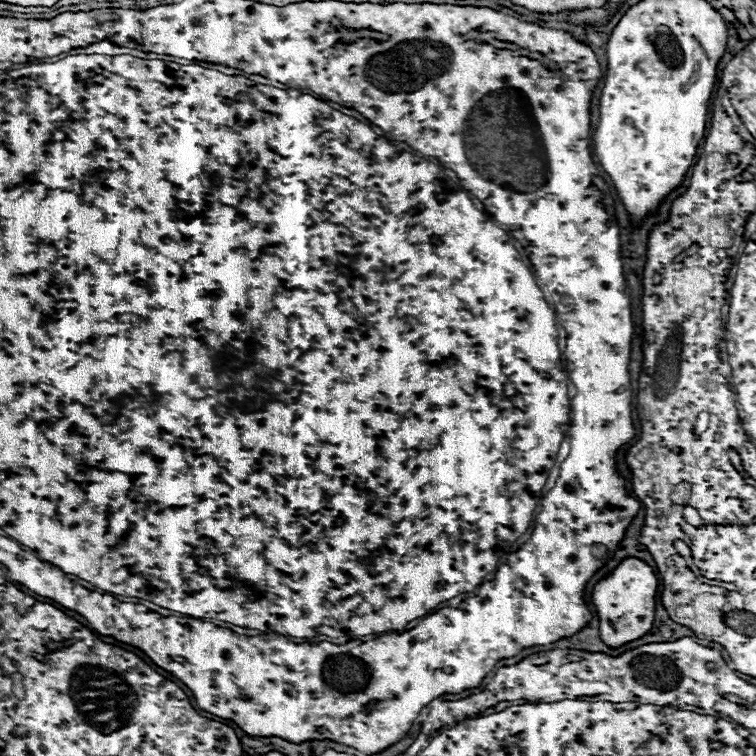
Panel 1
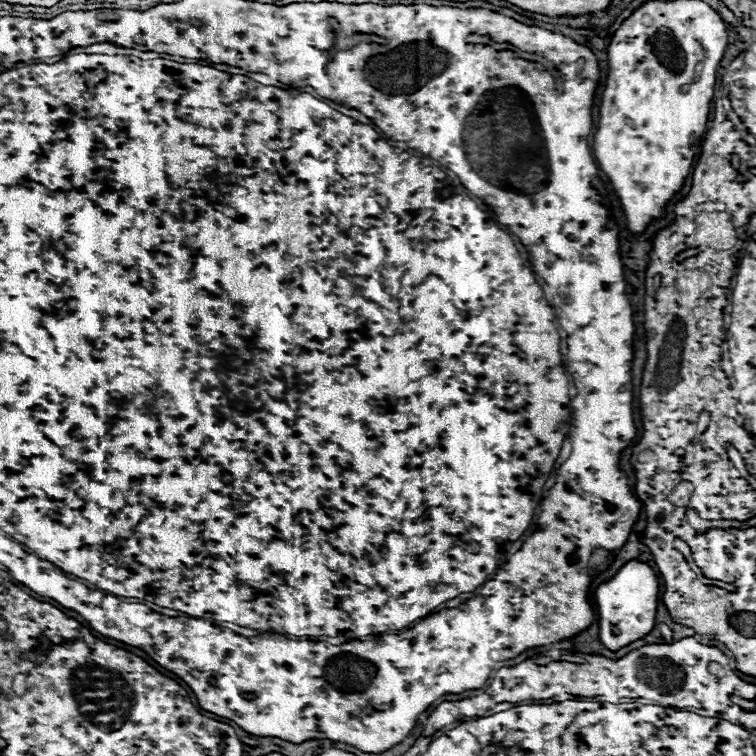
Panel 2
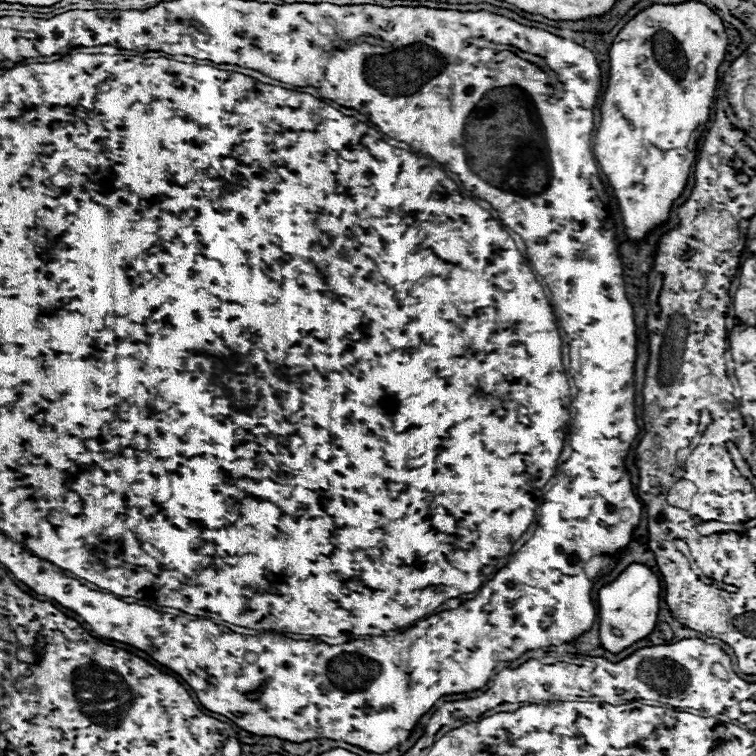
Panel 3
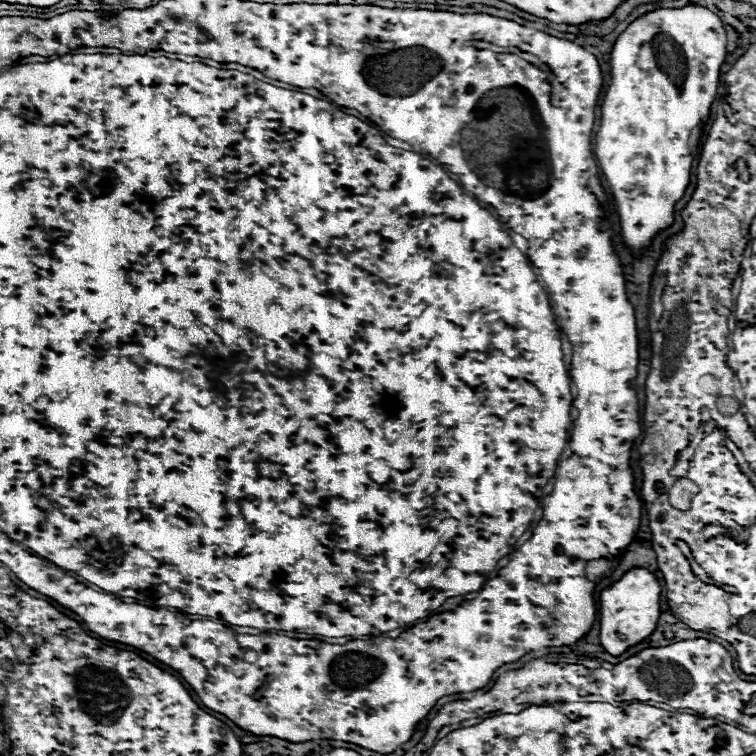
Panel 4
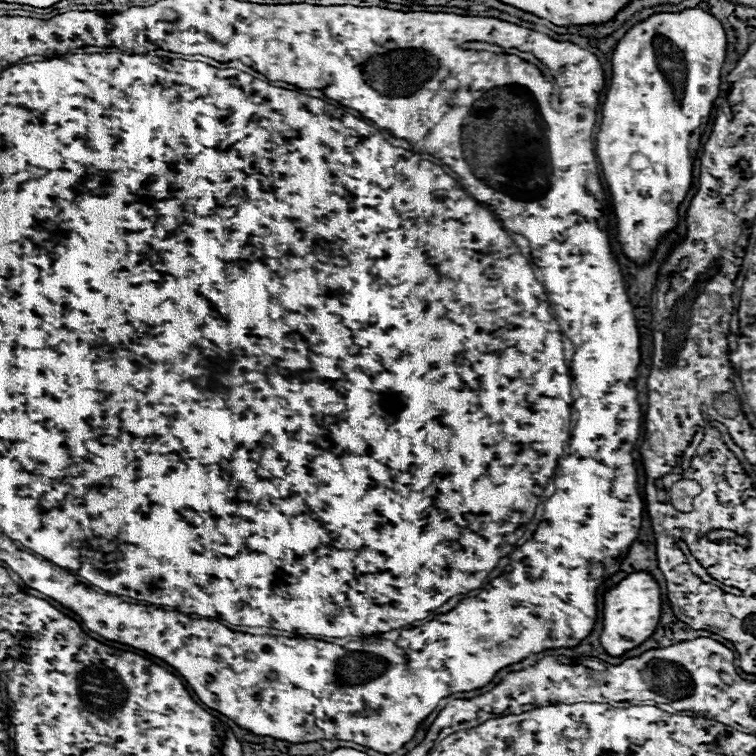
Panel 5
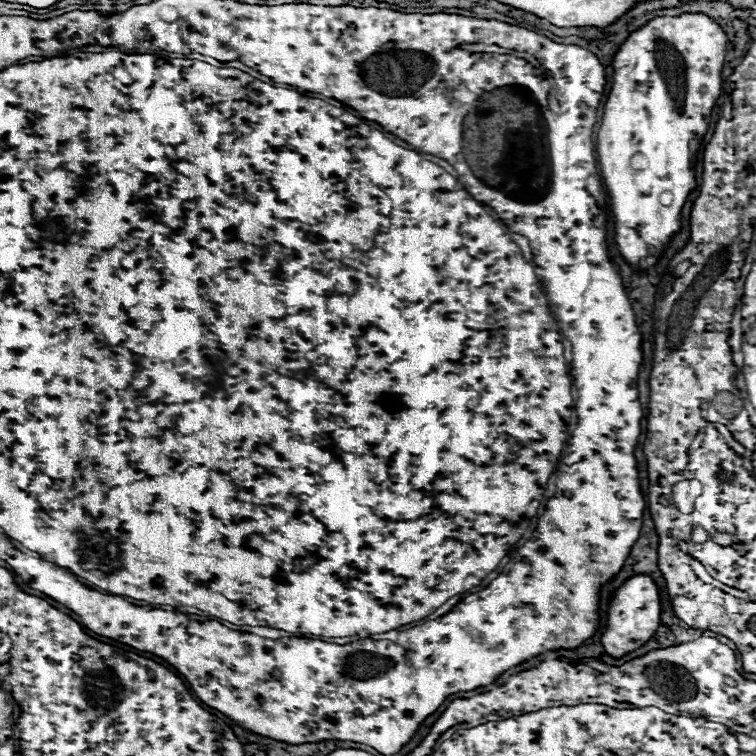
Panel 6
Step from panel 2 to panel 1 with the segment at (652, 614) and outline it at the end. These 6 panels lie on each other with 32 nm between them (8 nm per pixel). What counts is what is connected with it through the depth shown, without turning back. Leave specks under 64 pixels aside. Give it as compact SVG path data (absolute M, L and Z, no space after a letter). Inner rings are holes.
M626 558L610 576L594 586L592 604L600 618L600 638L608 648L620 648L650 632L656 610L656 592L658 578L654 570L638 558Z

